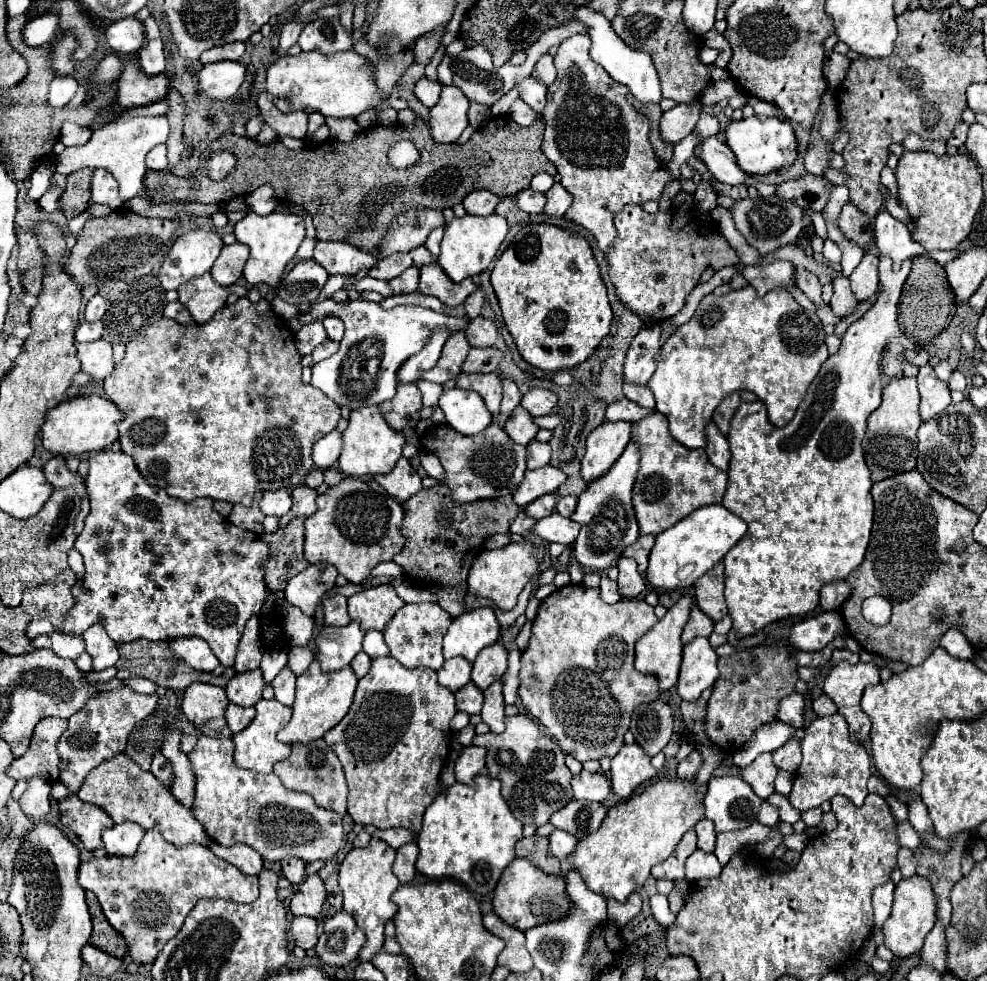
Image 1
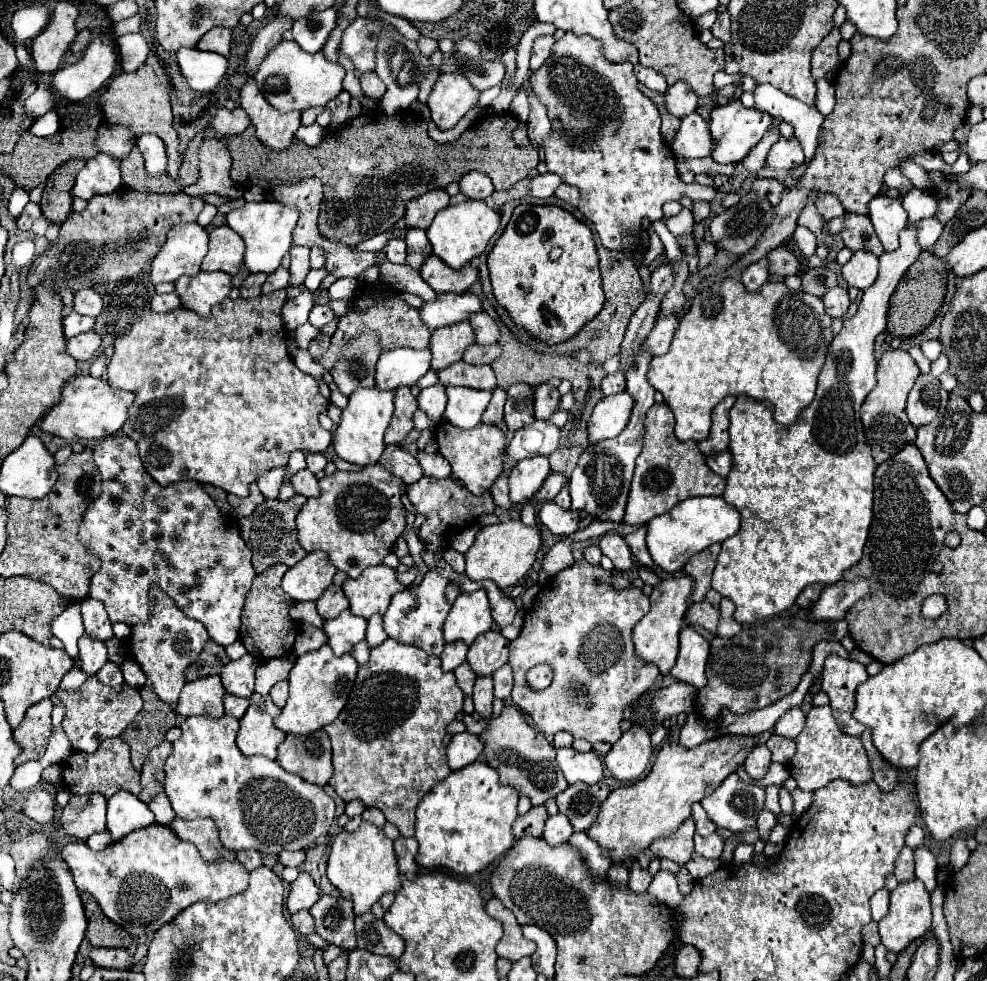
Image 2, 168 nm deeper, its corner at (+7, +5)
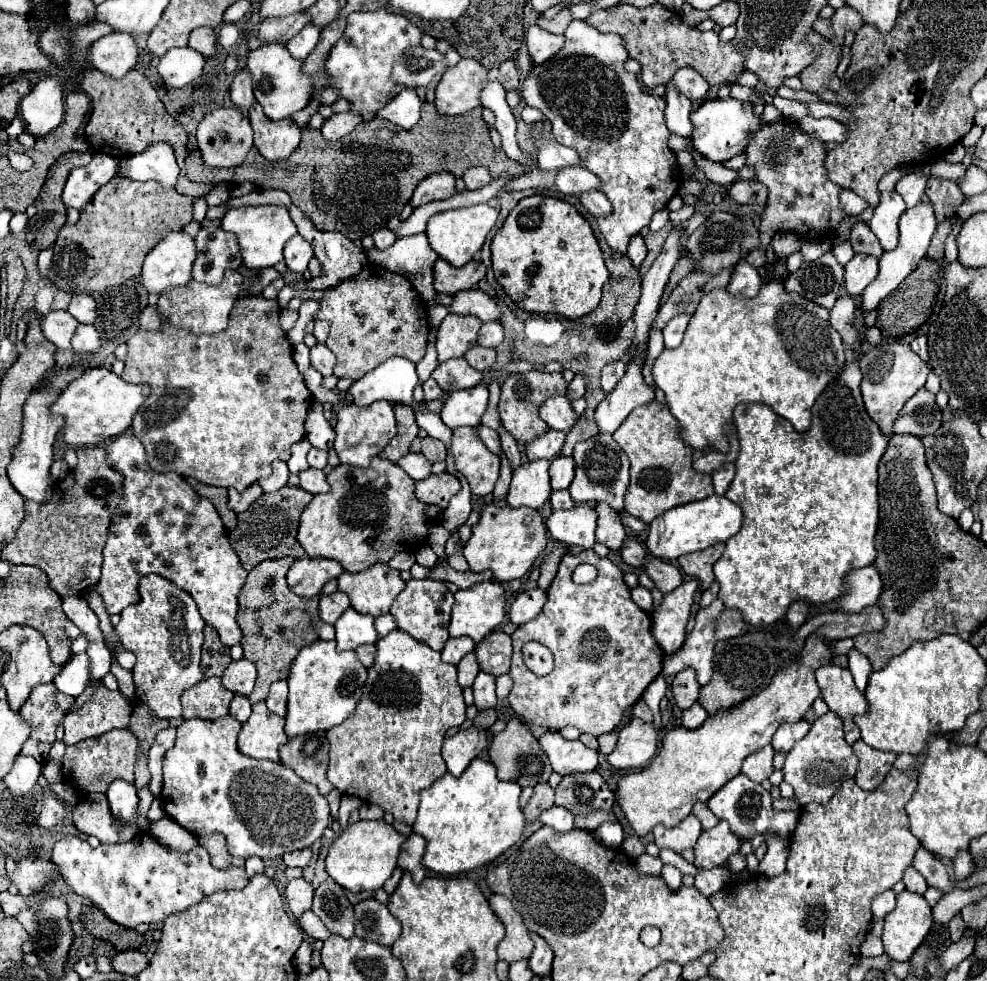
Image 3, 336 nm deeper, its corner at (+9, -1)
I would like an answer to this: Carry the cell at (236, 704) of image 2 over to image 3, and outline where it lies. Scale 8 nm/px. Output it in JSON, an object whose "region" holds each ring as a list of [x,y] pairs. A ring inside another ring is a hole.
{"region":[[[234,694],[232,702],[230,702],[230,716],[234,716],[240,722],[246,722],[250,718],[252,712],[252,704],[244,694]]]}

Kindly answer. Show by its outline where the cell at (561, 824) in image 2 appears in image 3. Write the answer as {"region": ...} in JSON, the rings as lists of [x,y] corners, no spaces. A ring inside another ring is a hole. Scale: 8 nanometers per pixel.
{"region":[[[552,806],[552,808],[544,810],[540,814],[540,820],[542,820],[542,824],[552,826],[554,830],[560,830],[560,832],[574,828],[574,814],[564,806]]]}

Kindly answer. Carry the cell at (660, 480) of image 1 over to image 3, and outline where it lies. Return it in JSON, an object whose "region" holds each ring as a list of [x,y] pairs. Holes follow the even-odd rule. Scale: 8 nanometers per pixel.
{"region":[[[658,402],[632,410],[612,436],[630,460],[630,488],[624,510],[642,522],[650,524],[670,508],[702,500],[714,492],[710,474],[698,474],[692,468],[692,448],[682,440],[678,420]]]}

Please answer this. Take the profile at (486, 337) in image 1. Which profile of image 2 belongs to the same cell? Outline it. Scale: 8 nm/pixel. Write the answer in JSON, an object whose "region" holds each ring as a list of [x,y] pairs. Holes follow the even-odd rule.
{"region":[[[478,312],[474,316],[468,318],[474,334],[476,334],[476,344],[494,344],[498,342],[498,326],[496,322],[486,314],[486,312]]]}

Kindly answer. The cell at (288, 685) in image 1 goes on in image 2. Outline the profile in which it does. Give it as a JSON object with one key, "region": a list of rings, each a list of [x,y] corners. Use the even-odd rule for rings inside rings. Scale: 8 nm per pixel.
{"region":[[[288,680],[276,682],[276,684],[272,686],[272,690],[270,690],[270,696],[272,696],[274,704],[282,708],[282,706],[286,704],[286,700],[288,700]]]}

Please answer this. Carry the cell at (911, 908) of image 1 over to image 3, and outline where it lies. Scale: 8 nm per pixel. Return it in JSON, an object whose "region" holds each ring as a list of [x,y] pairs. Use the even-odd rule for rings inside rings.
{"region":[[[904,890],[902,894],[898,894],[896,898],[896,908],[884,918],[884,934],[882,934],[882,942],[884,942],[884,950],[892,960],[910,960],[914,950],[922,944],[922,940],[926,938],[926,934],[930,932],[932,926],[932,908],[930,904],[924,900],[922,894],[914,894]]]}

